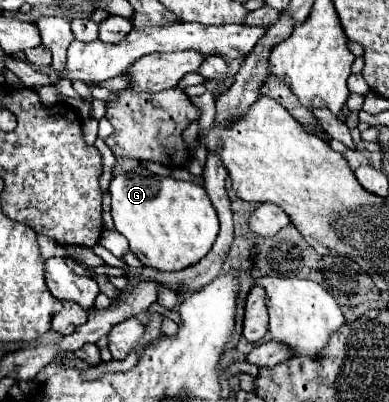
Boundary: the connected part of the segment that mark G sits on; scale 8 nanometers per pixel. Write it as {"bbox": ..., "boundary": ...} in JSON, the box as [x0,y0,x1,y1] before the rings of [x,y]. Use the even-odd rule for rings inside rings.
{"bbox":[109,167,219,271],"boundary":[[[145,167],[115,177],[109,187],[115,229],[129,241],[137,259],[159,271],[181,271],[201,261],[213,247],[219,221],[205,189],[193,181],[153,175]]]}

